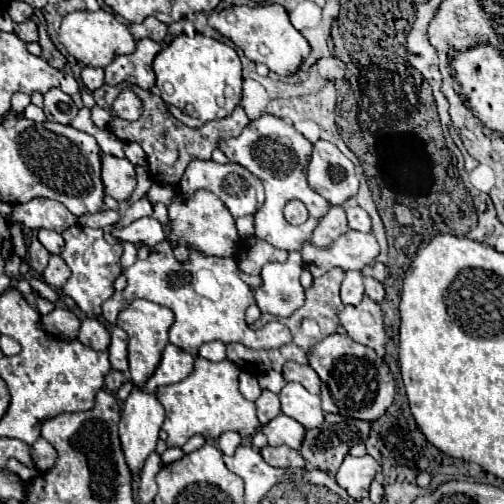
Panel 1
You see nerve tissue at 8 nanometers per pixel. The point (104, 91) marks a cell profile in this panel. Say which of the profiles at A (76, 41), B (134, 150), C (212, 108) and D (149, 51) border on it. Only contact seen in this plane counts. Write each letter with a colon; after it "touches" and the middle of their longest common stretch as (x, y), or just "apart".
A: apart
B: touches (141, 149)
C: touches (183, 121)
D: touches (141, 88)

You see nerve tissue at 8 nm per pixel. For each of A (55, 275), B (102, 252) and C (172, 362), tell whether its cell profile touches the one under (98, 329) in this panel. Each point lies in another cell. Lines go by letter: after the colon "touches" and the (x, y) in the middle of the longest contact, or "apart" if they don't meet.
A: apart
B: touches (92, 316)
C: apart

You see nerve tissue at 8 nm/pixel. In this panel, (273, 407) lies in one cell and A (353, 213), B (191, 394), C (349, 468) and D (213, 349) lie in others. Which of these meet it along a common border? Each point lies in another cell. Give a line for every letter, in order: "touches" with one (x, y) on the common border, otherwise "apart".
A: apart
B: touches (256, 414)
C: apart
D: apart

